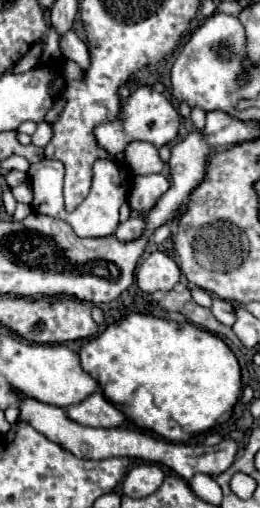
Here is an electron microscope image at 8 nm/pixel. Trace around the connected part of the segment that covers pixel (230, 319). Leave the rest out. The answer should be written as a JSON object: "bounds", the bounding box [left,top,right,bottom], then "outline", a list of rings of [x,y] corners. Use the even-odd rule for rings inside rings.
{"bounds":[210,297,236,325],"outline":[[[214,297],[212,299],[212,307],[210,307],[212,315],[222,323],[222,325],[232,325],[236,321],[236,313],[234,313],[234,307],[232,303],[220,299],[220,297]]]}

